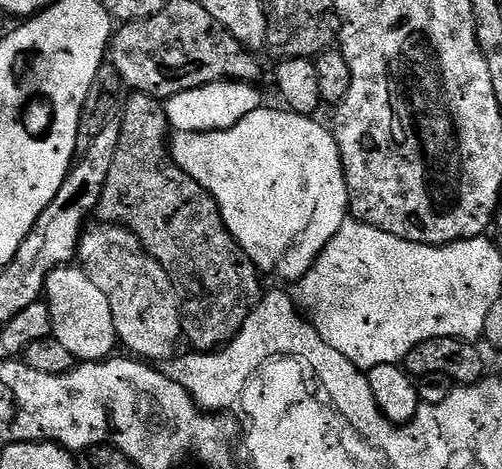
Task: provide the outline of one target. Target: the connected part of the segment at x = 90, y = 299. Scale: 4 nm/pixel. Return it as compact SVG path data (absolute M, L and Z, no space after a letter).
M77 266L57 267L49 274L45 281L44 299L51 312L52 337L59 340L59 344L71 352L73 358L79 362L103 362L118 349L119 343L115 332L115 320L111 320L111 304L107 304L107 296L95 288L84 271Z

